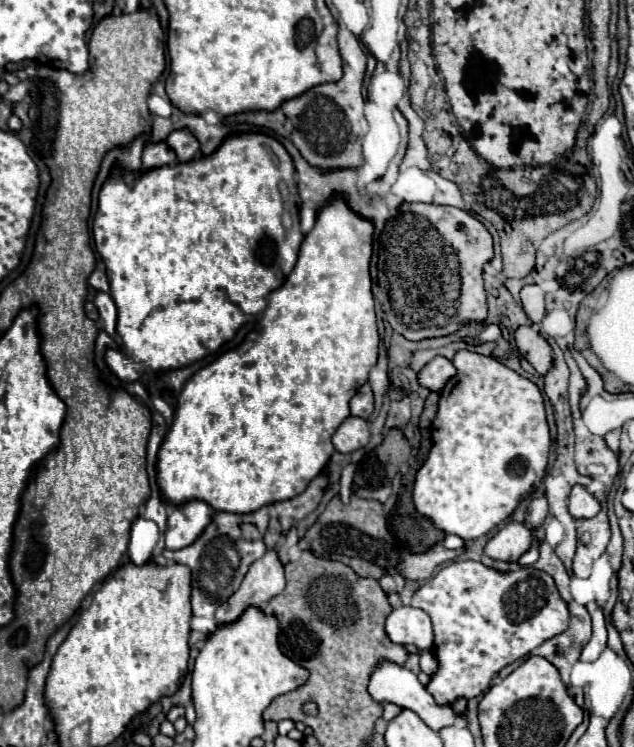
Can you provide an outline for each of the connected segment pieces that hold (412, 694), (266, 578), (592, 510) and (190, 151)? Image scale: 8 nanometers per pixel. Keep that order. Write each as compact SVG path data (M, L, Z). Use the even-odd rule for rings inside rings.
M389 661L381 663L375 669L375 673L371 675L369 693L375 701L391 701L395 705L401 705L401 707L407 707L407 709L415 711L433 731L441 731L443 727L453 725L453 717L457 717L449 705L437 705L437 701L433 701L429 691L419 683L417 675L413 675L409 669L405 669L401 665L395 665L395 663L389 663Z
M279 547L269 549L265 557L257 559L249 567L237 593L233 593L233 597L229 597L219 605L215 613L217 623L235 621L249 605L263 607L271 597L279 595L285 589L285 571L283 563L279 561L277 549Z
M575 485L571 495L569 495L569 513L575 519L589 519L595 517L599 513L599 501L583 487L583 485Z
M175 129L169 137L167 143L171 149L175 149L179 161L189 161L197 155L199 151L199 141L191 129Z

